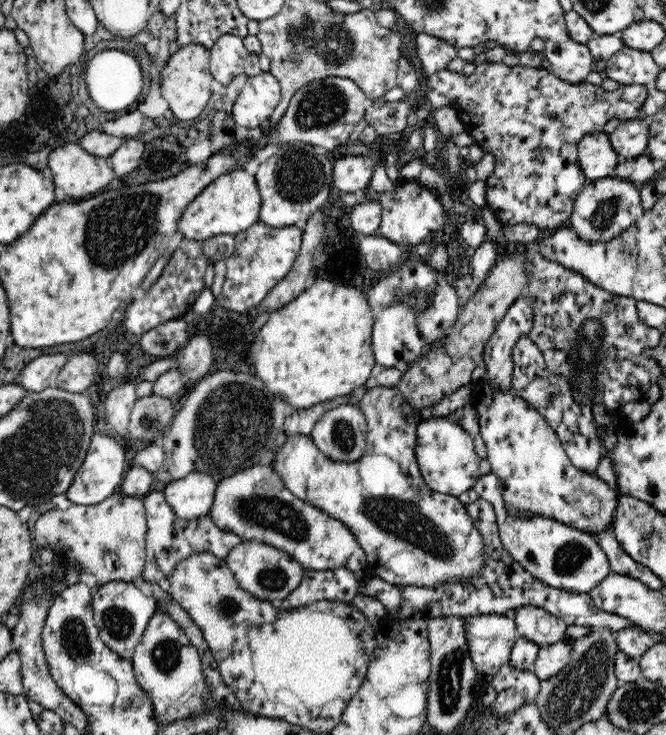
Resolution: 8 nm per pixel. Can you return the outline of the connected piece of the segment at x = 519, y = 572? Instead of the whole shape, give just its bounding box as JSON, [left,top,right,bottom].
[387,498,634,631]

